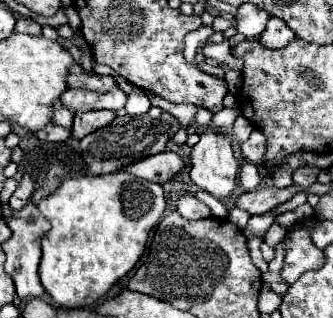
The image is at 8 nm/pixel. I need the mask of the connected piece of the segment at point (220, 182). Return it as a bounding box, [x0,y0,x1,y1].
[190,128,238,200]

